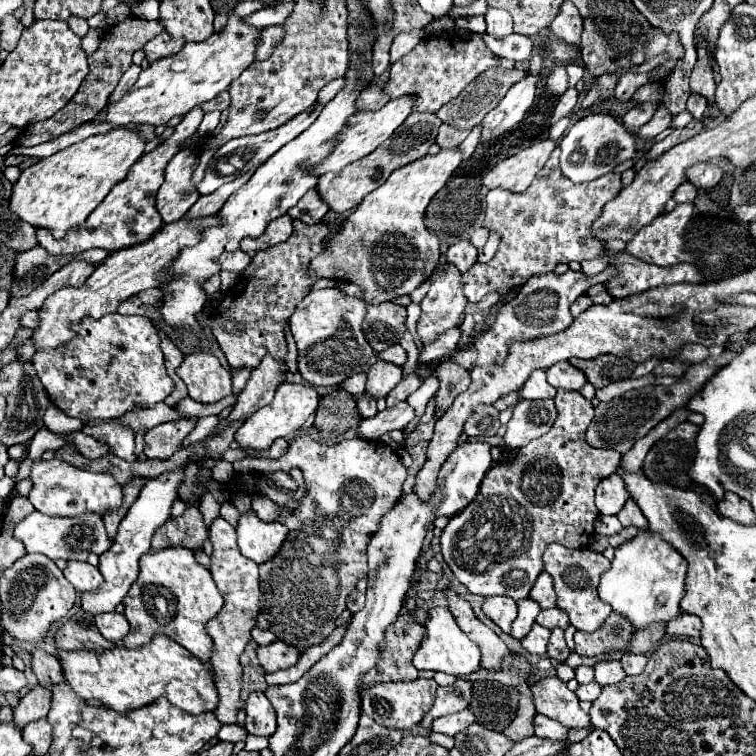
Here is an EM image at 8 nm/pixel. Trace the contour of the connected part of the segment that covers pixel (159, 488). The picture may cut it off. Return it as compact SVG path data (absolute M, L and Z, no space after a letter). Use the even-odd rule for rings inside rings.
M183 467L171 473L163 473L157 479L149 479L145 483L145 489L141 489L137 501L131 505L125 519L121 521L117 535L113 539L113 545L99 557L99 571L105 577L103 585L93 591L81 593L81 609L85 613L93 613L93 615L107 613L107 611L113 611L115 605L123 601L125 593L129 591L129 587L135 583L139 575L139 557L149 551L155 529L161 527L169 519L169 509L173 501L177 499L177 489L179 489L181 479L183 479Z

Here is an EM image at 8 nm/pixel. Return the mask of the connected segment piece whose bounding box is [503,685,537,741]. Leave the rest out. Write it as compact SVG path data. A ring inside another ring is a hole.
M519 685L517 687L519 691L519 709L517 709L517 715L515 719L509 723L509 727L503 729L503 735L511 741L521 741L525 737L531 737L533 735L533 715L537 713L535 711L535 705L533 705L533 695L531 695L531 689L529 685Z

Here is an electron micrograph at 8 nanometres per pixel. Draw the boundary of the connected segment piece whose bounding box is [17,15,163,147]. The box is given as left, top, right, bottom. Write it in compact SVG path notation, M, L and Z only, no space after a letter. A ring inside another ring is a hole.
M135 15L129 16L122 23L109 27L105 31L105 35L103 35L103 41L99 43L99 49L89 55L89 75L81 83L81 89L77 91L77 97L73 97L73 101L69 101L69 105L65 105L53 117L49 117L45 121L39 121L39 123L33 123L33 125L27 125L25 129L21 129L21 133L17 137L17 145L33 147L33 145L51 141L51 139L55 139L55 137L59 137L59 135L63 135L63 133L67 133L71 129L77 129L83 123L93 121L93 117L107 105L109 95L113 93L113 89L119 83L125 69L131 67L133 53L139 51L149 39L153 39L161 31L163 31L161 21L143 21L143 19L139 19Z

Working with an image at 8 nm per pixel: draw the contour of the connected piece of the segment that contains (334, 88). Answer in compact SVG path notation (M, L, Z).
M343 79L329 81L329 83L319 91L319 99L317 99L317 103L319 103L319 105L329 103L329 99L333 99L333 97L335 97L335 93L337 93L341 87L343 87Z

